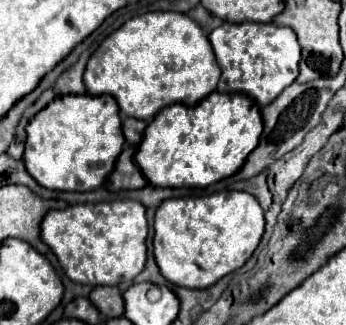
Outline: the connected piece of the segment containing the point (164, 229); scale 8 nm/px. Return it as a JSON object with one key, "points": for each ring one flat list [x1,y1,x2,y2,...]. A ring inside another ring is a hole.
{"points":[[246,191,166,199,154,217,154,259,166,281,186,289,206,289,242,267,258,247,262,233,262,207]]}

